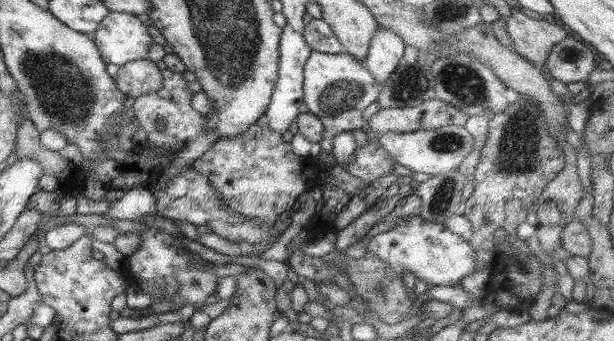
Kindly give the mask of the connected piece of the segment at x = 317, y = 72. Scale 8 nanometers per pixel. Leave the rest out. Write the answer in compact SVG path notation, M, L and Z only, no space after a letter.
M312 51L304 68L304 104L311 115L314 115L324 127L321 153L329 154L333 151L333 142L337 134L356 129L368 129L363 119L364 110L378 101L382 86L375 76L367 70L365 62L356 60L345 52L327 54Z

